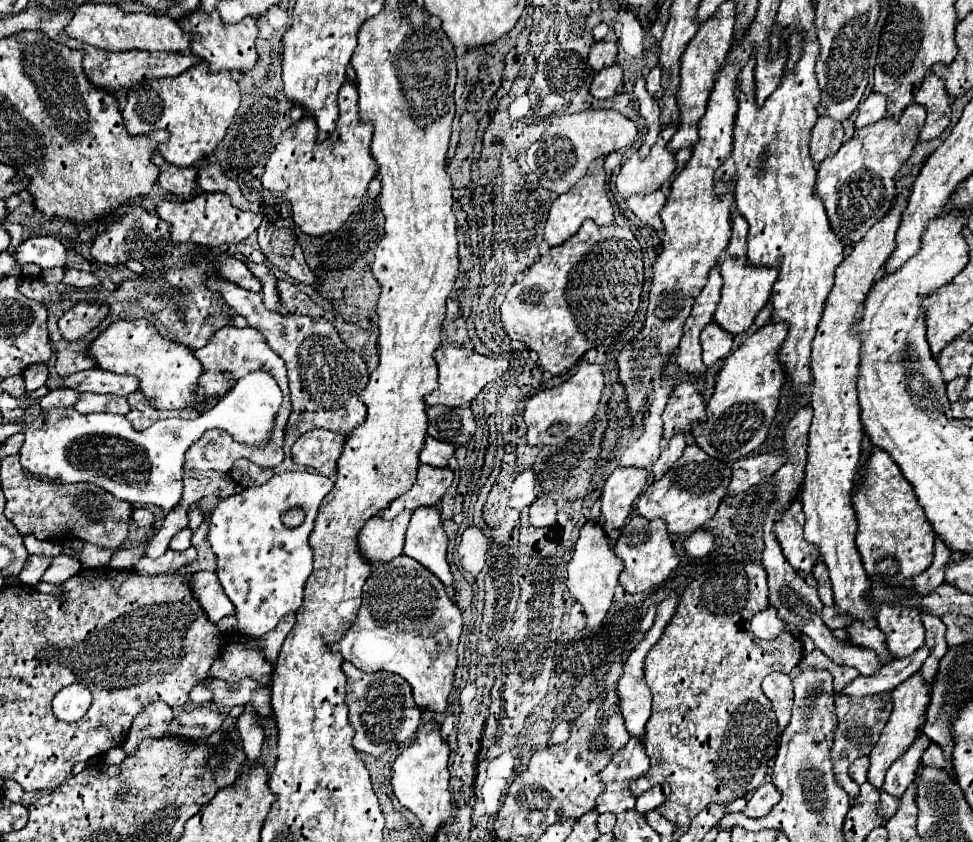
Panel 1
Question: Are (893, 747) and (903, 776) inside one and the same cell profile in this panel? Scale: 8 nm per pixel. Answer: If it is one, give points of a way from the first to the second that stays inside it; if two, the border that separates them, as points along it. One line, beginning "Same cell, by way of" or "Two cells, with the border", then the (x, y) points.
Two cells, with the border (882, 789), (887, 770), (891, 767), (891, 764), (895, 763), (895, 760), (902, 757), (909, 749), (909, 746), (915, 741), (918, 731), (921, 729)

